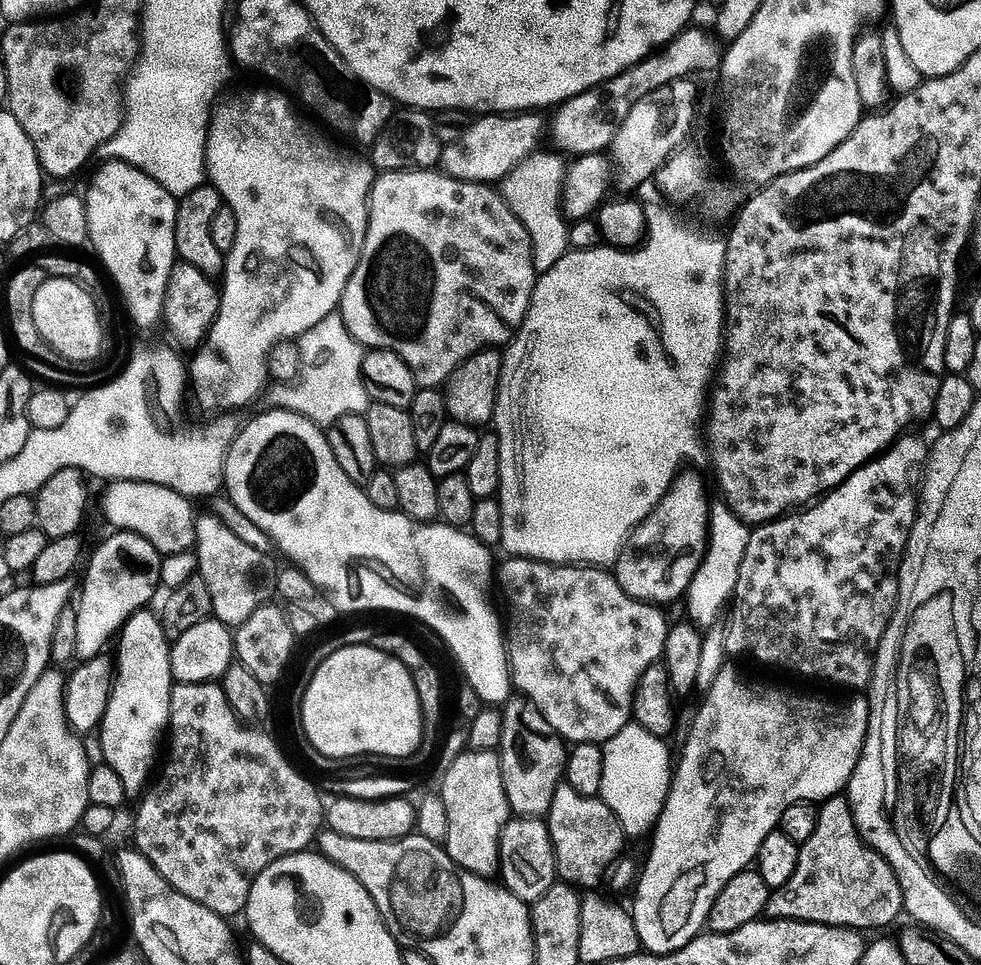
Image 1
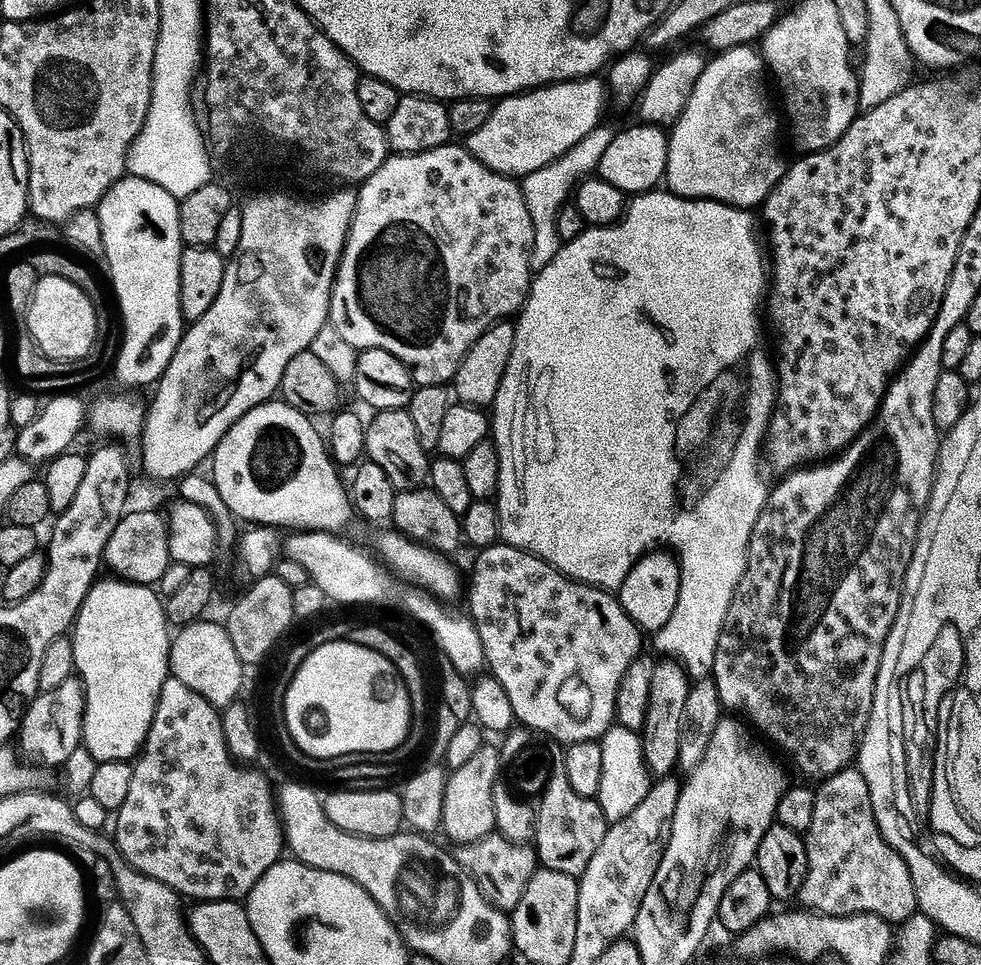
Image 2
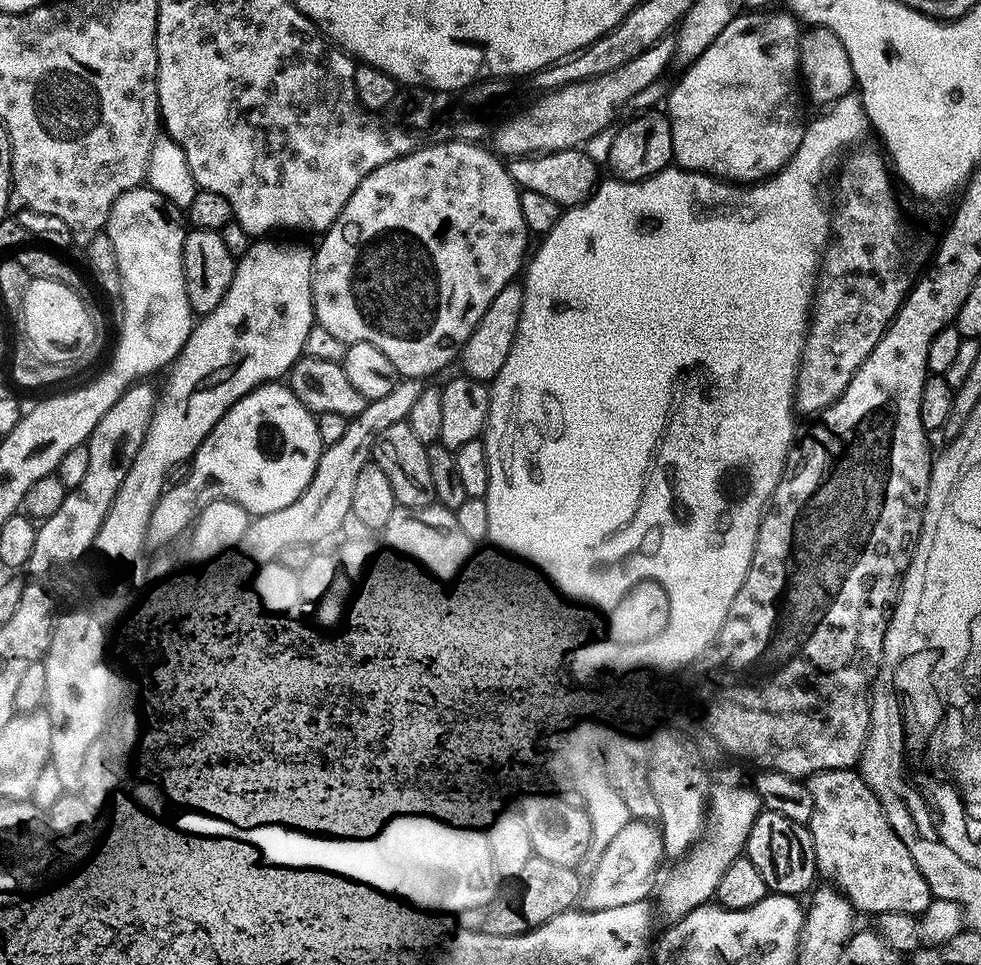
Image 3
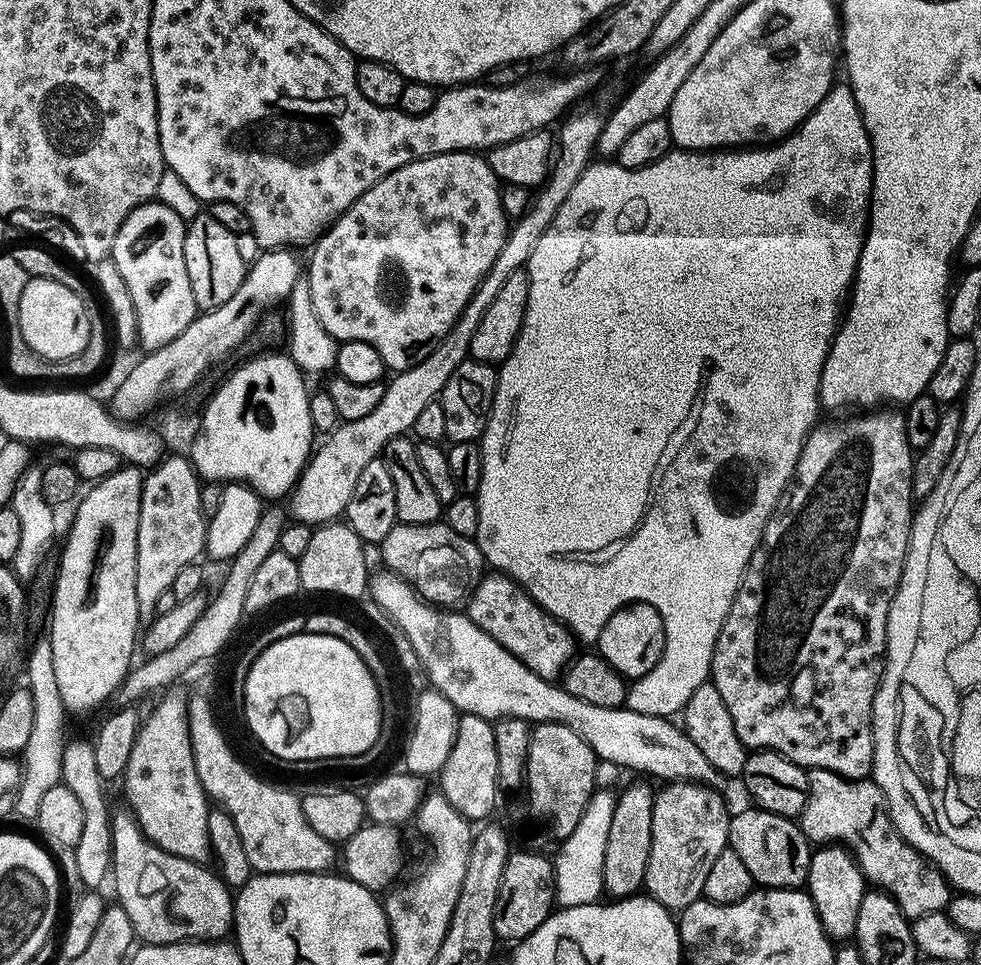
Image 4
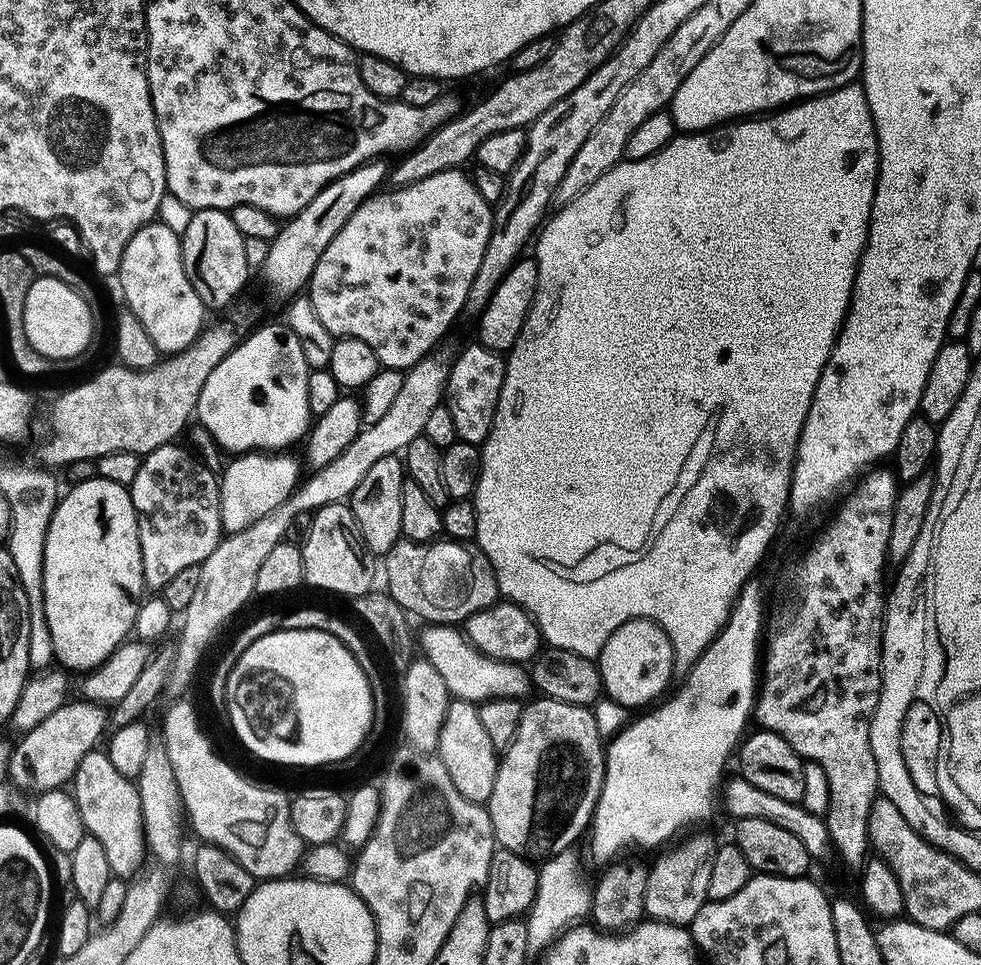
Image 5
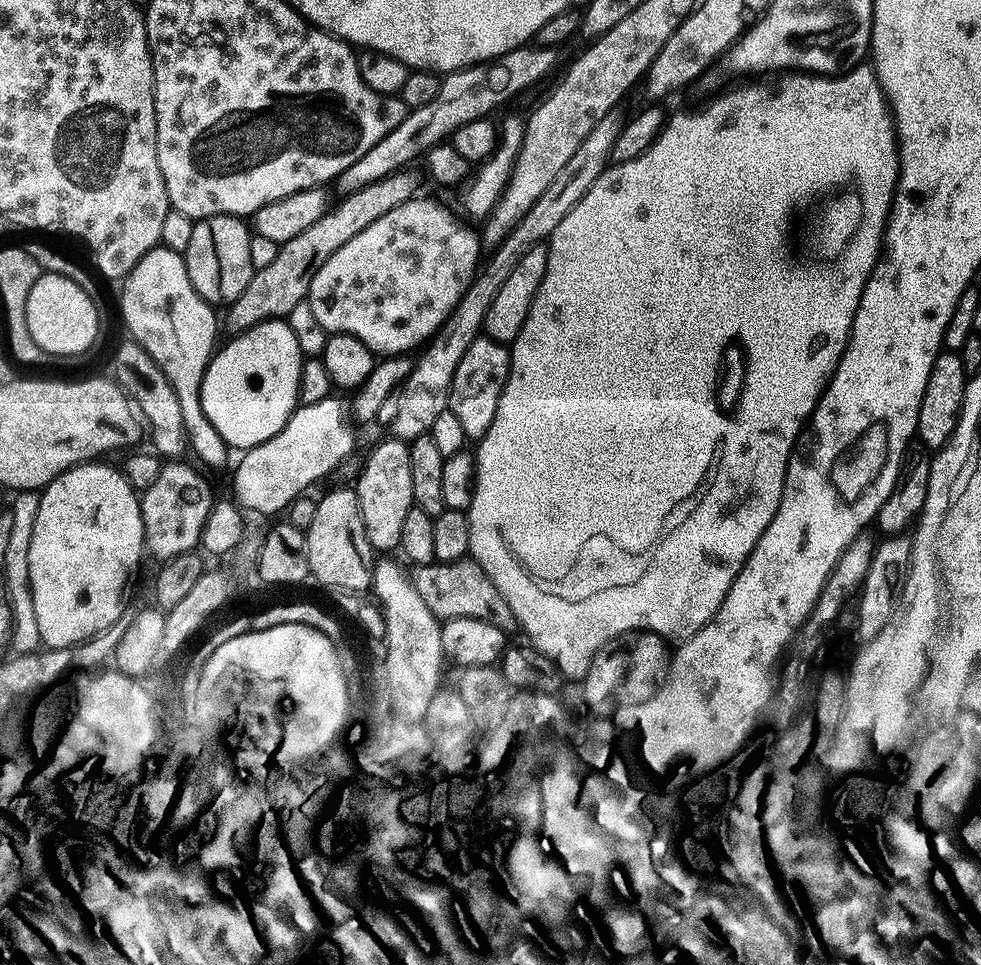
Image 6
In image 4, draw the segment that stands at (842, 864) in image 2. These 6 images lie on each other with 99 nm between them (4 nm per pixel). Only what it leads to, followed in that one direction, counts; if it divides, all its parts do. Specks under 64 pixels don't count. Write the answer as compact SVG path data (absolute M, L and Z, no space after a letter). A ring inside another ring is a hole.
M813 771L808 777L808 805L802 817L802 827L804 835L813 845L847 848L864 871L865 881L873 889L886 892L895 898L909 921L944 912L954 899L954 889L947 878L936 869L935 864L931 864L917 848L911 848L900 836L896 823L892 821L892 813L888 811L888 799L871 779L844 780L833 772Z

